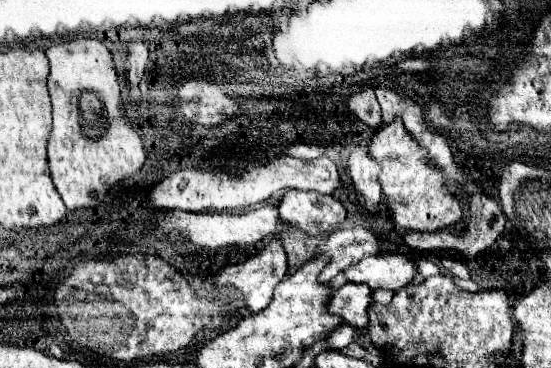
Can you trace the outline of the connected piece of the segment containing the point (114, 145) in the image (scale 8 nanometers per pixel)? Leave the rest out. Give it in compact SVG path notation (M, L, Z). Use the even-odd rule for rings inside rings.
M79 38L47 48L47 58L51 64L47 84L53 102L53 130L47 146L51 178L69 210L97 208L119 182L143 168L147 154L141 138L125 118L121 84L111 52L105 48L105 44L91 38ZM87 90L101 98L105 104L105 116L109 120L109 128L105 128L105 136L99 140L89 140L83 136L79 124L79 98Z

